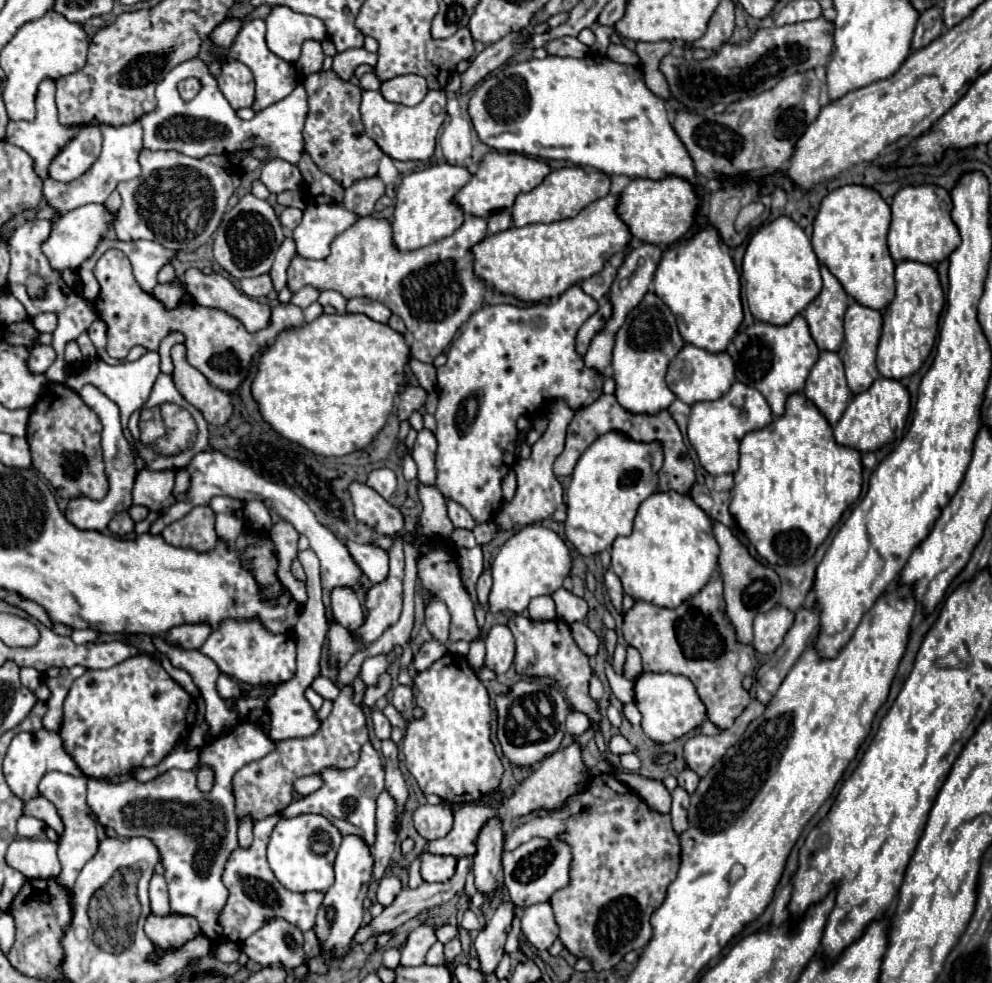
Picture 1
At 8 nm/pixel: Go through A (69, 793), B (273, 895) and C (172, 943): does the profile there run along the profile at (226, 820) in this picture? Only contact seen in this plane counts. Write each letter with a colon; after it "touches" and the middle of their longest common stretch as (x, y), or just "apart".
A: touches (87, 804)
B: touches (227, 891)
C: touches (191, 917)

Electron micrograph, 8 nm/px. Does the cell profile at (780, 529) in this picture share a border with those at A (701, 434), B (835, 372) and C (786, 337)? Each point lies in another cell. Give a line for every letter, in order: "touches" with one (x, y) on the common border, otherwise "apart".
A: touches (743, 437)
B: touches (817, 409)
C: touches (786, 401)

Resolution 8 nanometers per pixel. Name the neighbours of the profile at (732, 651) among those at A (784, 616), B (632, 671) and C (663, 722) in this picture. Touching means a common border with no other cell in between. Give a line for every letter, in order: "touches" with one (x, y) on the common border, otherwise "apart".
A: touches (754, 649)
B: touches (640, 655)
C: touches (689, 681)

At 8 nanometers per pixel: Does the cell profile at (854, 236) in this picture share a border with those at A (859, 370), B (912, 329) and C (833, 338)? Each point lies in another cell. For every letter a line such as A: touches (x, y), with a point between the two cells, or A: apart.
A: touches (866, 306)
B: touches (894, 288)
C: touches (837, 281)

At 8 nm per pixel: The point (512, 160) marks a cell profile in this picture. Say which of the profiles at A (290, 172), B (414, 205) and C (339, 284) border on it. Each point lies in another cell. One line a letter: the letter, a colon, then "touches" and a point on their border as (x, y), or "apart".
A: apart
B: touches (457, 194)
C: touches (476, 215)

